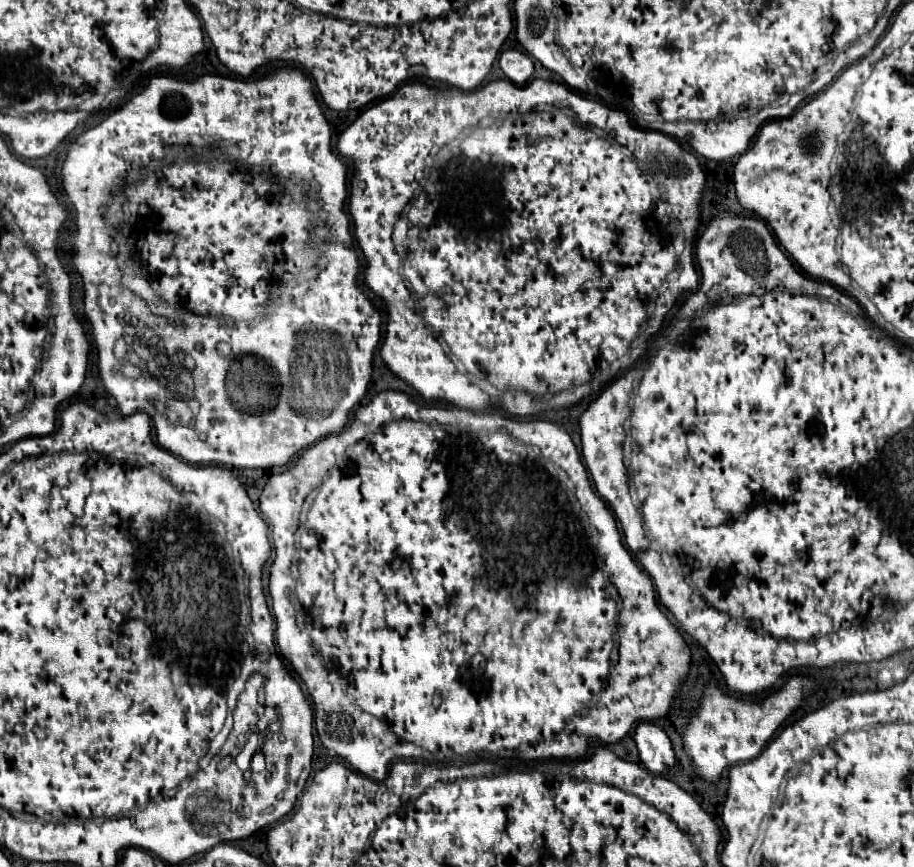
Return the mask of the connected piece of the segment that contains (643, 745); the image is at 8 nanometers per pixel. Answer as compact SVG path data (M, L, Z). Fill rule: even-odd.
M643 723L635 731L639 759L655 775L663 775L675 765L675 753L669 737L655 725Z

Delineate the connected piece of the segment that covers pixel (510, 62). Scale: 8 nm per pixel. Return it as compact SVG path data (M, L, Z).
M517 49L511 51L503 51L501 59L499 59L501 71L507 75L507 79L511 79L517 85L525 85L531 75L533 75L533 61L527 53L521 53Z

